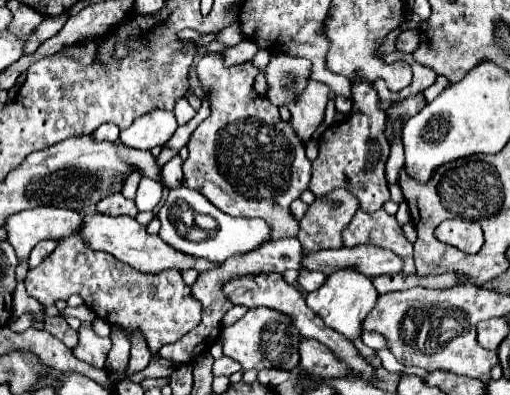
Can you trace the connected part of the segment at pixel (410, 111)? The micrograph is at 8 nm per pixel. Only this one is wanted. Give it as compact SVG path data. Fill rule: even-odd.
M418 93L418 95L412 95L412 97L408 97L408 99L404 99L404 101L400 101L400 103L396 103L392 109L388 109L388 129L386 129L386 137L390 137L390 131L392 131L392 119L396 119L396 117L404 117L404 121L408 121L412 115L416 115L422 107L424 107L426 103L424 103L424 95L422 93Z

